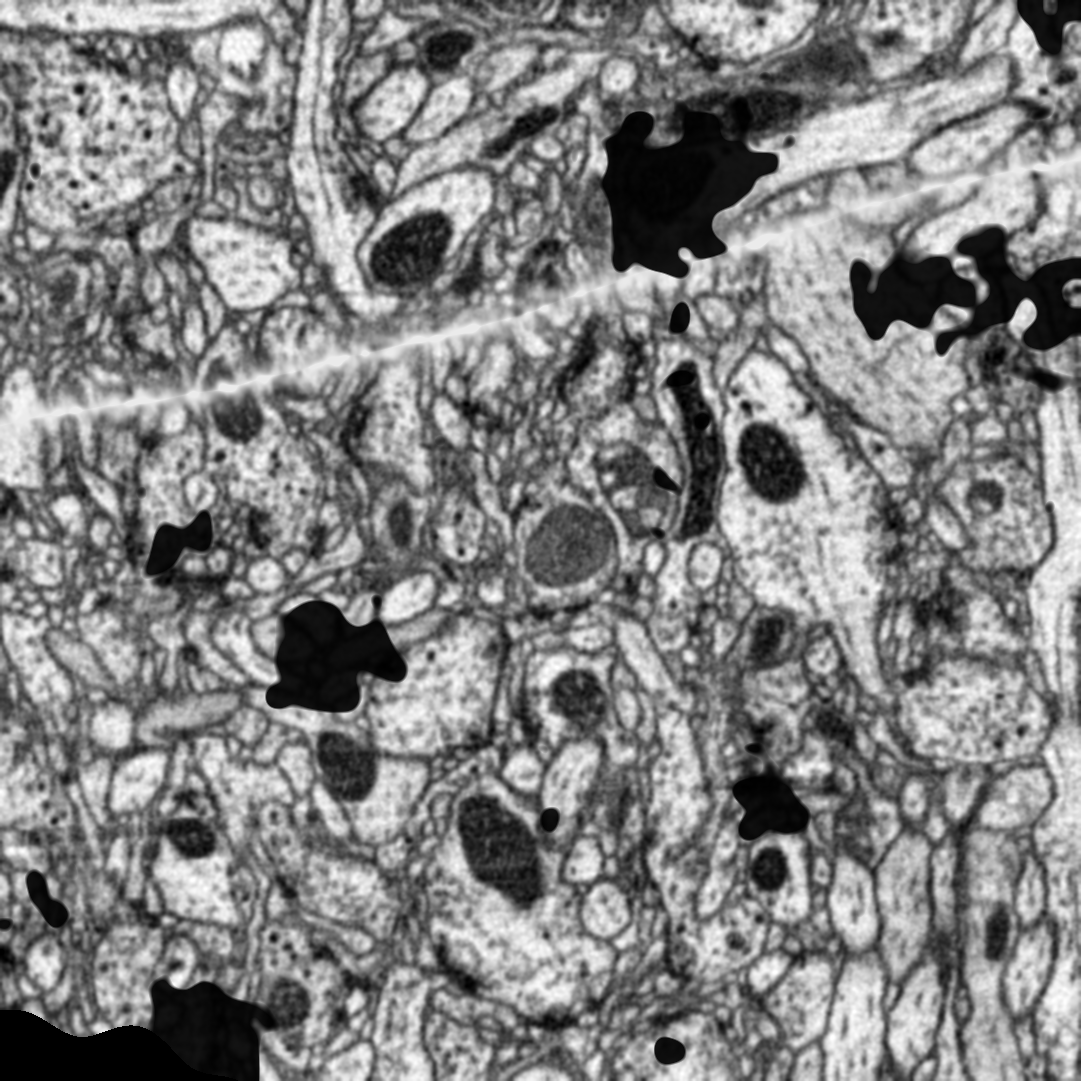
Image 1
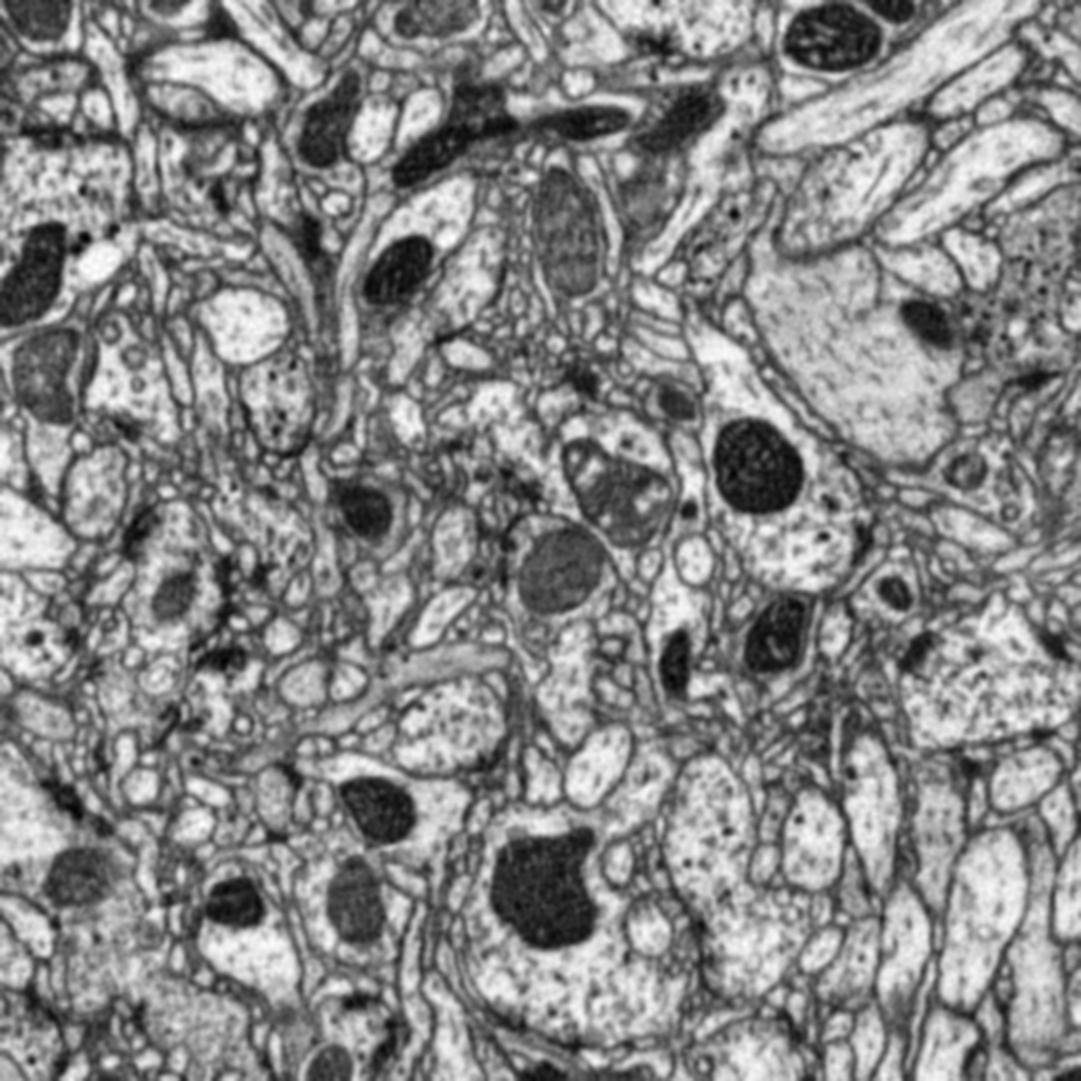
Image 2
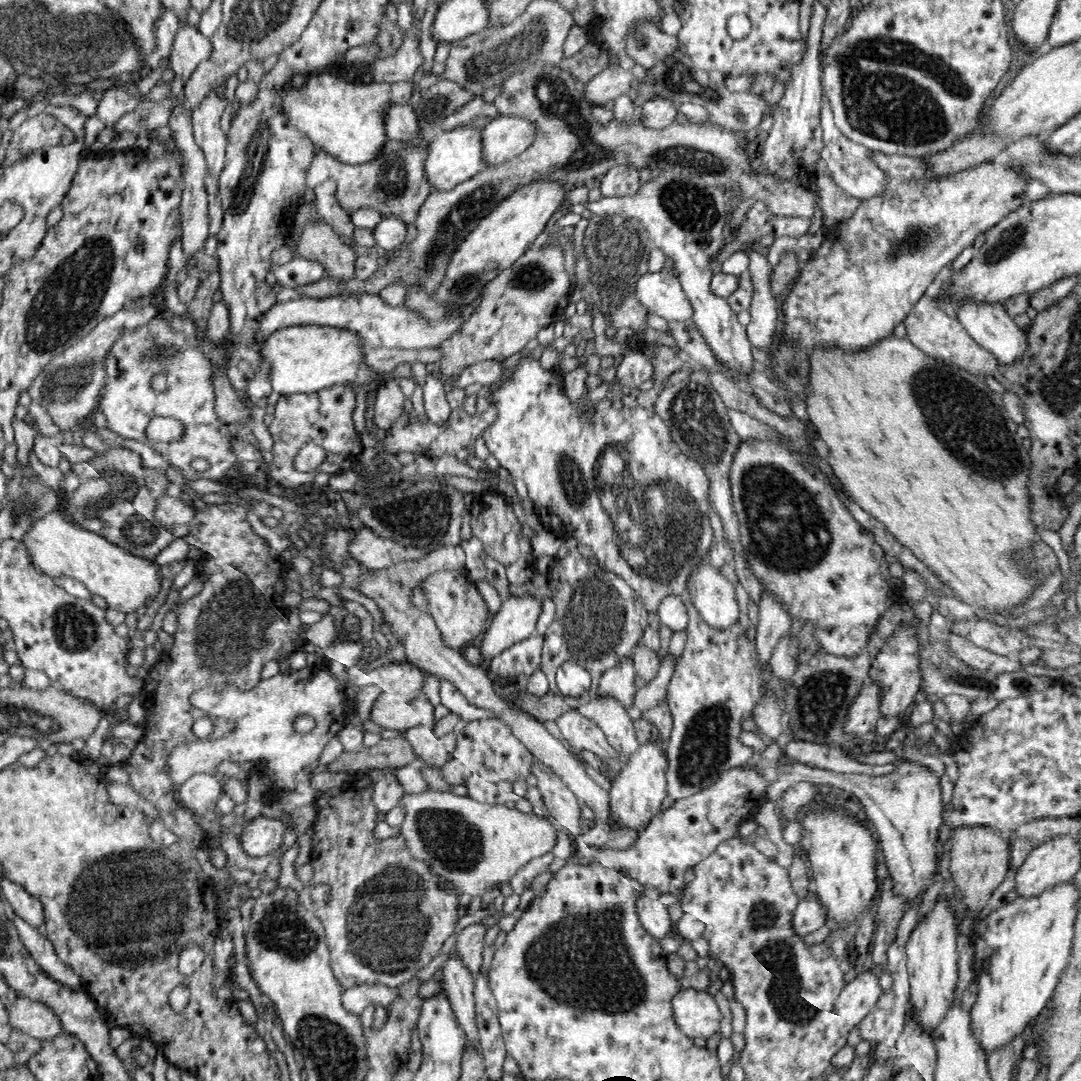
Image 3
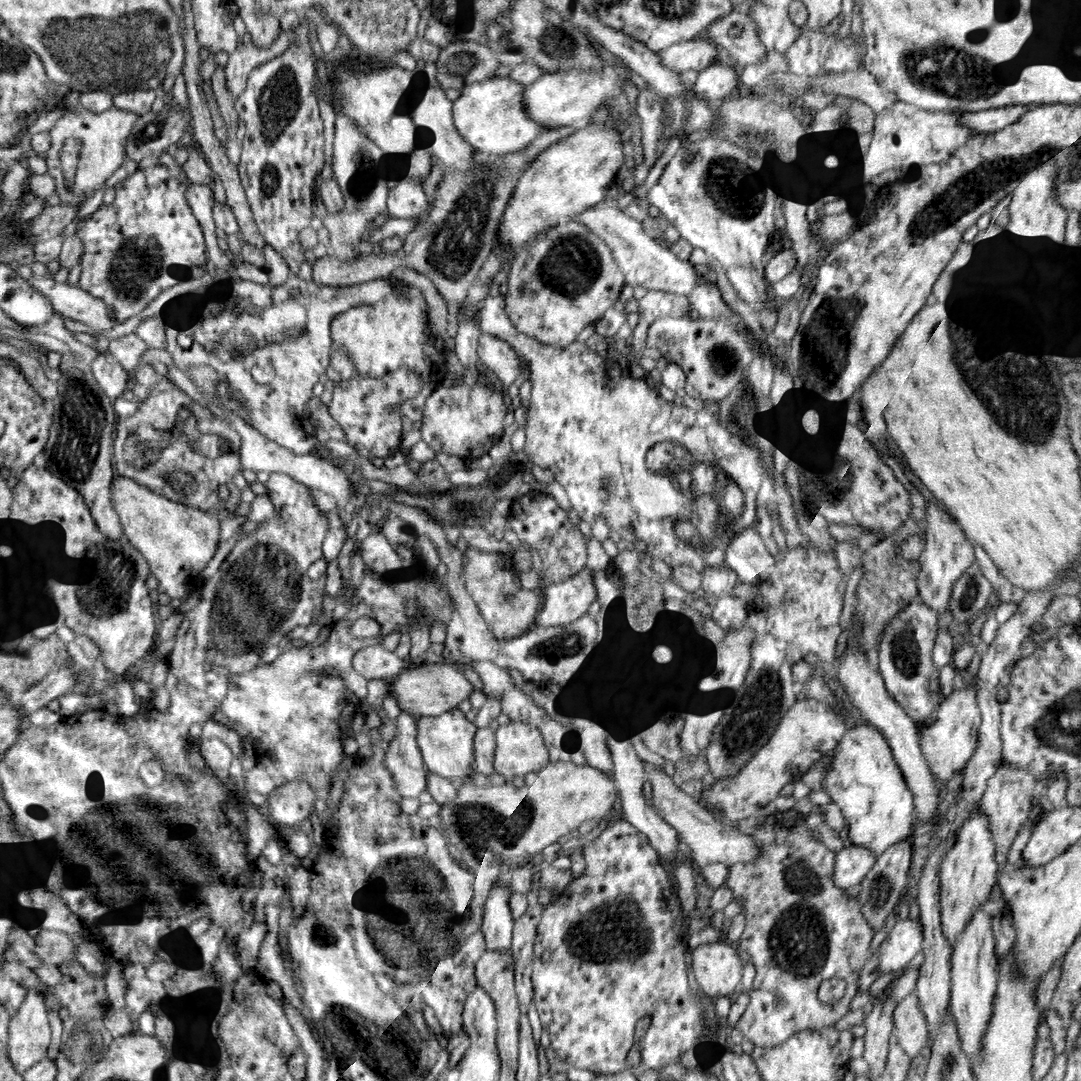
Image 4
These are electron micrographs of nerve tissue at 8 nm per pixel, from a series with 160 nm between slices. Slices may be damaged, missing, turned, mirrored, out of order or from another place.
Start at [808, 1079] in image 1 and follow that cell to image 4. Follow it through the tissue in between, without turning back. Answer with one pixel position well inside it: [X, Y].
[909, 1025]

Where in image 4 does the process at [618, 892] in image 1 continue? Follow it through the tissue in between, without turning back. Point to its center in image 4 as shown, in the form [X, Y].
[719, 969]

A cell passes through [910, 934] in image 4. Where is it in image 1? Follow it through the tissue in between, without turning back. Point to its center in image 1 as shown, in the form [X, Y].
[768, 969]

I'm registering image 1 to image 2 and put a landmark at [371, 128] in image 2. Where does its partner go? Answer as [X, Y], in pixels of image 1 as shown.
[414, 90]

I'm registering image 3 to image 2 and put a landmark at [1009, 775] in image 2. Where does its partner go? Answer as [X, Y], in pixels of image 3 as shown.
[1056, 852]

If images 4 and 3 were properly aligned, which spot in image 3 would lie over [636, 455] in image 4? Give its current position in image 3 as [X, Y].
[588, 452]

